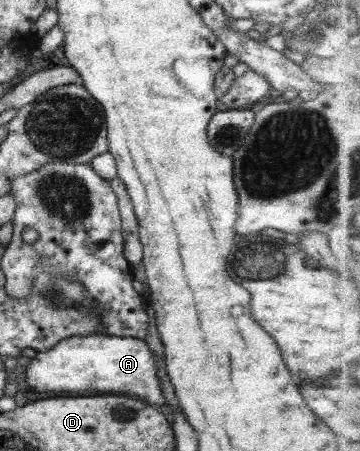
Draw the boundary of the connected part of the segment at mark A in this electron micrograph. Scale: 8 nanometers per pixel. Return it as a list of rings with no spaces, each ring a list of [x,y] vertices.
[[[74,336],[59,341],[44,352],[36,352],[23,375],[29,389],[35,393],[61,391],[65,397],[69,393],[95,389],[95,393],[109,391],[121,396],[137,395],[162,408],[166,400],[162,395],[155,356],[145,340],[133,337]]]

